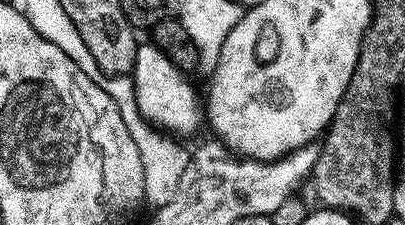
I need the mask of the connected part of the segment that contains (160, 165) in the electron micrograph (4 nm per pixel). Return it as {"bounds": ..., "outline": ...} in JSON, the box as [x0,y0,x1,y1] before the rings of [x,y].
{"bounds":[95,72,189,198],"outline":[[[99,72],[95,78],[102,87],[102,91],[106,91],[106,95],[110,95],[110,99],[114,99],[114,103],[122,115],[122,123],[126,123],[126,131],[130,131],[130,139],[134,139],[134,144],[138,147],[138,159],[142,159],[145,198],[170,198],[178,187],[179,180],[182,178],[182,171],[188,163],[189,150],[184,150],[179,145],[179,140],[167,132],[161,131],[139,113],[138,103],[135,102],[135,84],[131,76],[110,77],[106,73]]]}

